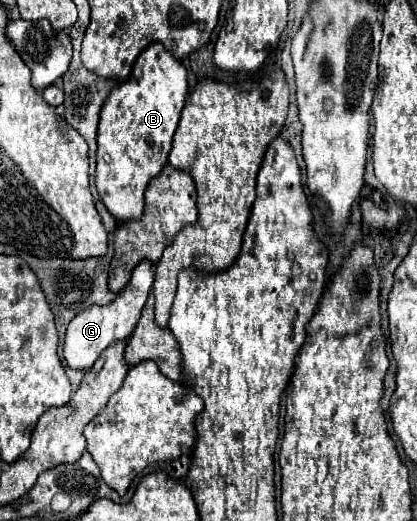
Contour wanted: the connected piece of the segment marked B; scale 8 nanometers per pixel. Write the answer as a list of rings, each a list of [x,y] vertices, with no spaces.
[[[160,43],[148,45],[140,53],[140,57],[136,59],[128,81],[118,85],[108,95],[108,101],[104,103],[104,109],[100,113],[100,125],[98,125],[98,151],[96,151],[94,183],[96,183],[96,189],[98,189],[98,195],[100,195],[102,203],[106,205],[106,209],[112,213],[112,217],[118,223],[142,217],[146,185],[156,173],[160,173],[160,169],[168,161],[172,135],[178,127],[180,113],[184,109],[186,97],[188,97],[186,69]]]

